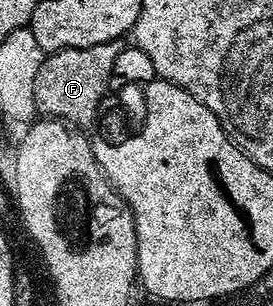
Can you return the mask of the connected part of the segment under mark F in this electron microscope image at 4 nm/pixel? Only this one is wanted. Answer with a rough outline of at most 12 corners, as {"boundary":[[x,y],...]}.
{"boundary":[[122,40],[51,52],[32,94],[43,117],[86,130]]}

